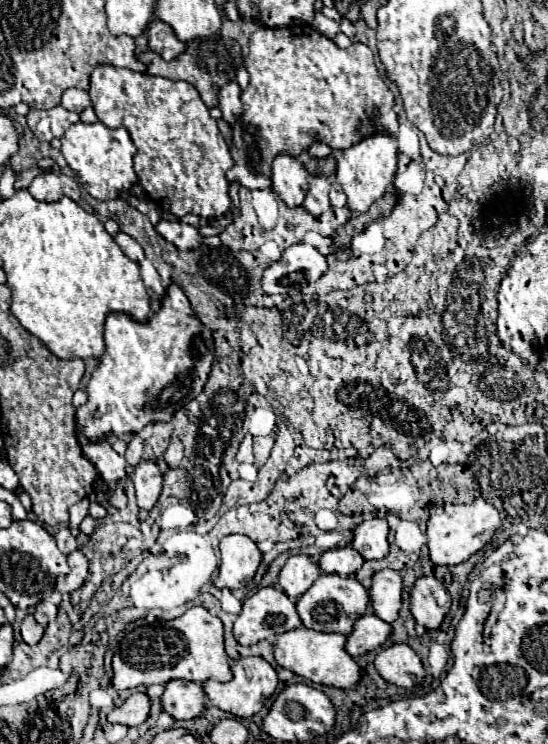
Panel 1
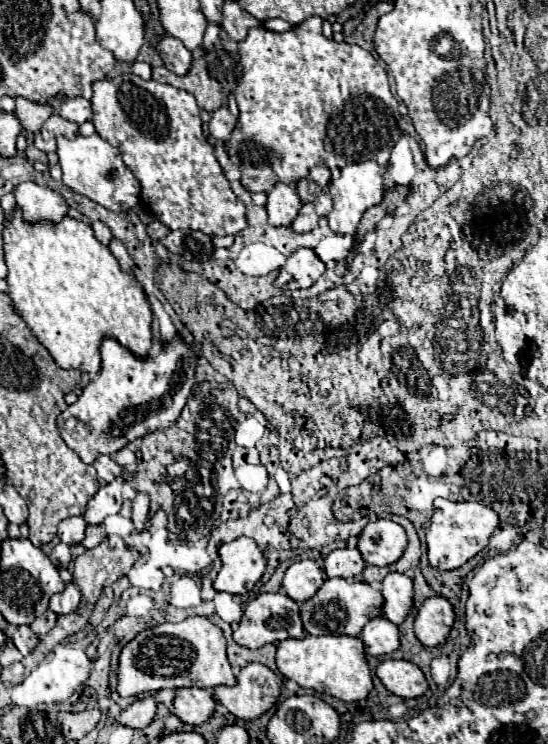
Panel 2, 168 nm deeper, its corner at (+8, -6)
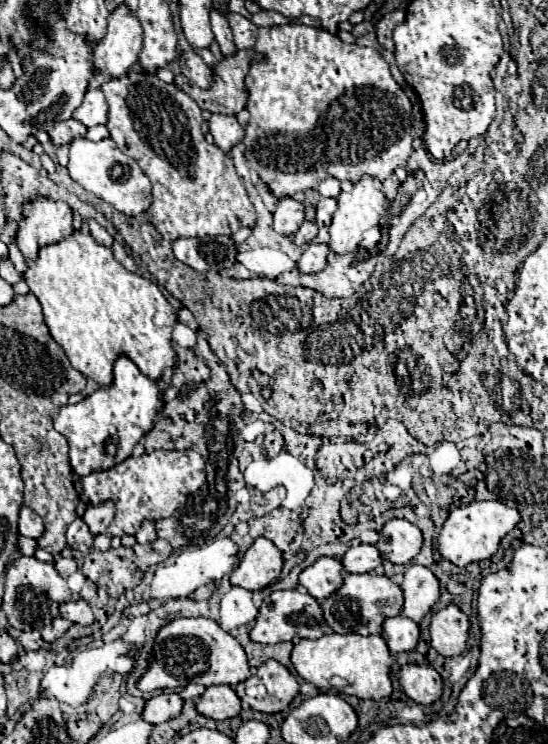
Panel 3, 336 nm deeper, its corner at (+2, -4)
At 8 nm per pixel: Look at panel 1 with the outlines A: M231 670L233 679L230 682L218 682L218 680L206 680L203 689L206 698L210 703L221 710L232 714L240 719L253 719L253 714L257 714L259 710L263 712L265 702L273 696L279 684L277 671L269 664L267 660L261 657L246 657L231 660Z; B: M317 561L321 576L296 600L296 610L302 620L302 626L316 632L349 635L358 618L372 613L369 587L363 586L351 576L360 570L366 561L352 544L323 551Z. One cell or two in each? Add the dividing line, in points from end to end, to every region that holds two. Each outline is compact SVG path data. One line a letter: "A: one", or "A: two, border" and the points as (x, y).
A: one
B: two, border (322, 573), (338, 573), (342, 576), (350, 576)

